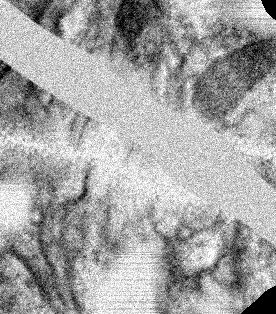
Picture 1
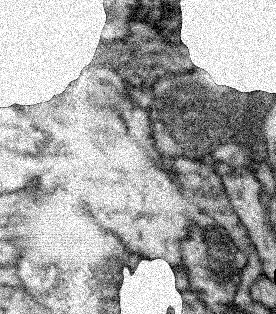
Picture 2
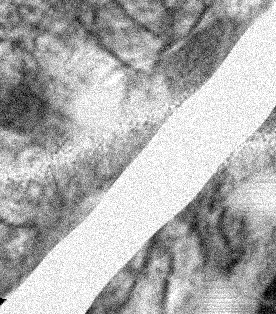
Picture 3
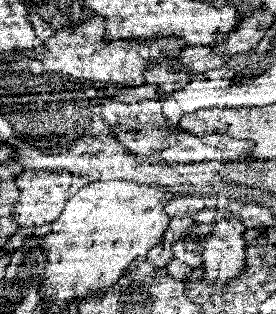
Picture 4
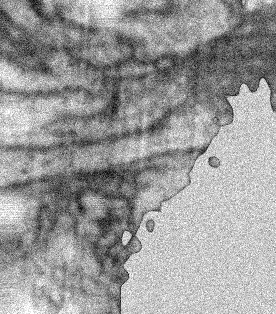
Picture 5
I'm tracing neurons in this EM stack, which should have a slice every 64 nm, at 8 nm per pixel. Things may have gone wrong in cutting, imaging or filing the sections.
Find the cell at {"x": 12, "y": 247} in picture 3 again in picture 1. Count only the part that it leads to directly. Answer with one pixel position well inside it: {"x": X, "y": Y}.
{"x": 209, "y": 284}

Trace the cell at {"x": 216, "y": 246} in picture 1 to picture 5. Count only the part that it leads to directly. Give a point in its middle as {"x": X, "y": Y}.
{"x": 68, "y": 247}

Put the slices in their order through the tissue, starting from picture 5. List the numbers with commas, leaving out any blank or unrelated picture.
5, 4, 3, 2, 1

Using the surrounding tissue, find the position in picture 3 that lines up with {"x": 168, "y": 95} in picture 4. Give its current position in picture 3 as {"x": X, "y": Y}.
{"x": 195, "y": 231}

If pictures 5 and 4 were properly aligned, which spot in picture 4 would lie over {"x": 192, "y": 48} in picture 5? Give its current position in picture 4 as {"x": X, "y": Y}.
{"x": 86, "y": 79}

